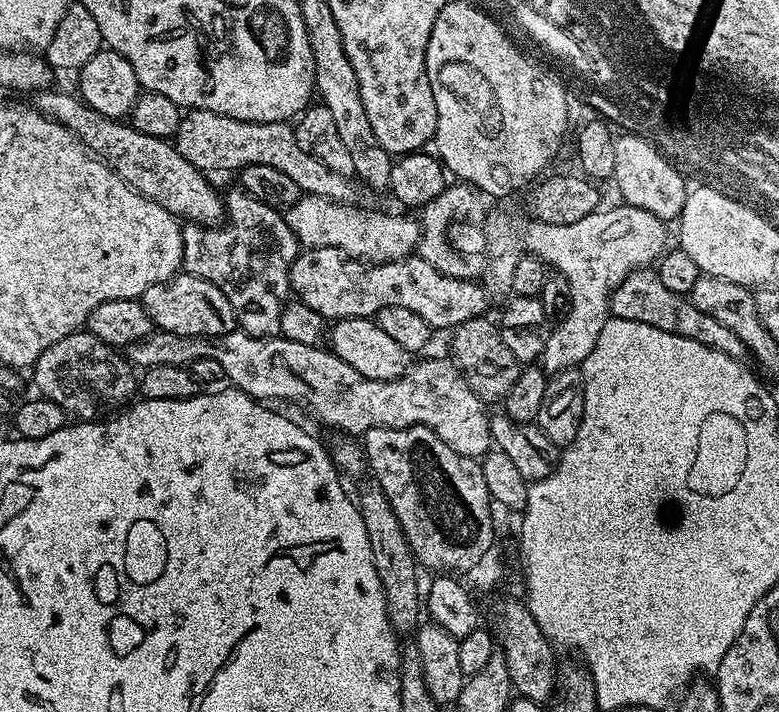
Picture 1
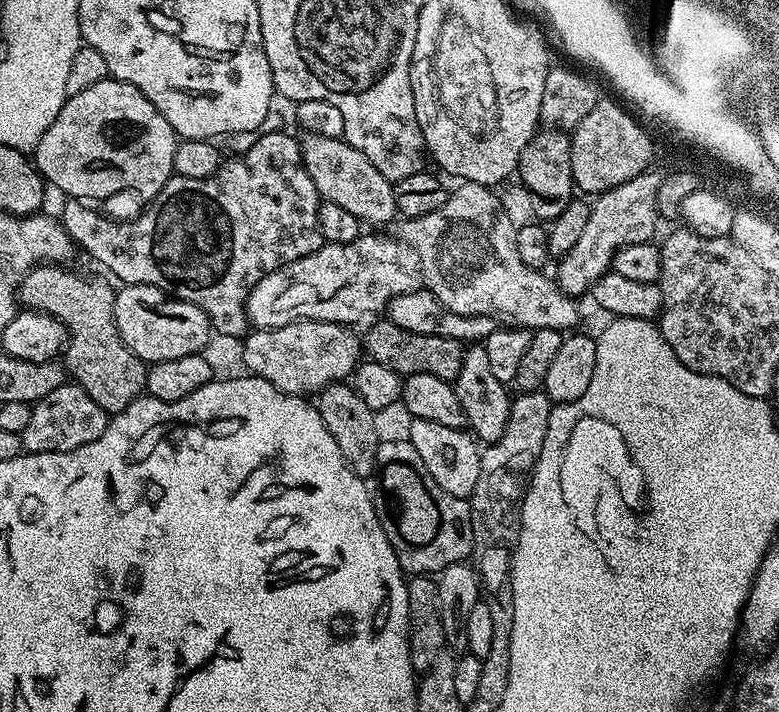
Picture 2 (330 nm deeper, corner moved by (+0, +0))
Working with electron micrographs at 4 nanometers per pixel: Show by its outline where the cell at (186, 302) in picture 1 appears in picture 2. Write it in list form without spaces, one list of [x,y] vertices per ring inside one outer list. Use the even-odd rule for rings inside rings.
[[[125,284],[116,292],[116,301],[114,302],[114,322],[118,326],[118,334],[122,338],[122,342],[130,351],[139,358],[139,360],[145,362],[151,362],[157,364],[163,360],[169,360],[170,358],[186,358],[190,354],[195,352],[203,353],[204,347],[207,342],[213,336],[214,329],[208,322],[208,315],[202,311],[198,306],[193,304],[187,304],[184,300],[173,300],[172,297],[167,296],[160,288],[155,288],[153,284]]]

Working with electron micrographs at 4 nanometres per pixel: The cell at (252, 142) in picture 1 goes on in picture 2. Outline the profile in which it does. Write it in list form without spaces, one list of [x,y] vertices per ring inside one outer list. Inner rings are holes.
[[[460,182],[455,186],[457,188],[453,187],[449,191],[446,202],[442,202],[438,210],[425,216],[414,216],[399,221],[399,243],[403,247],[405,244],[420,259],[420,272],[424,275],[423,287],[433,292],[438,302],[442,302],[442,306],[454,310],[454,314],[491,316],[529,330],[549,328],[564,332],[575,329],[572,327],[576,324],[577,301],[571,296],[565,296],[551,279],[548,281],[543,276],[543,271],[526,266],[526,262],[518,258],[517,225],[512,224],[507,210],[492,193],[495,191],[487,184]]]

